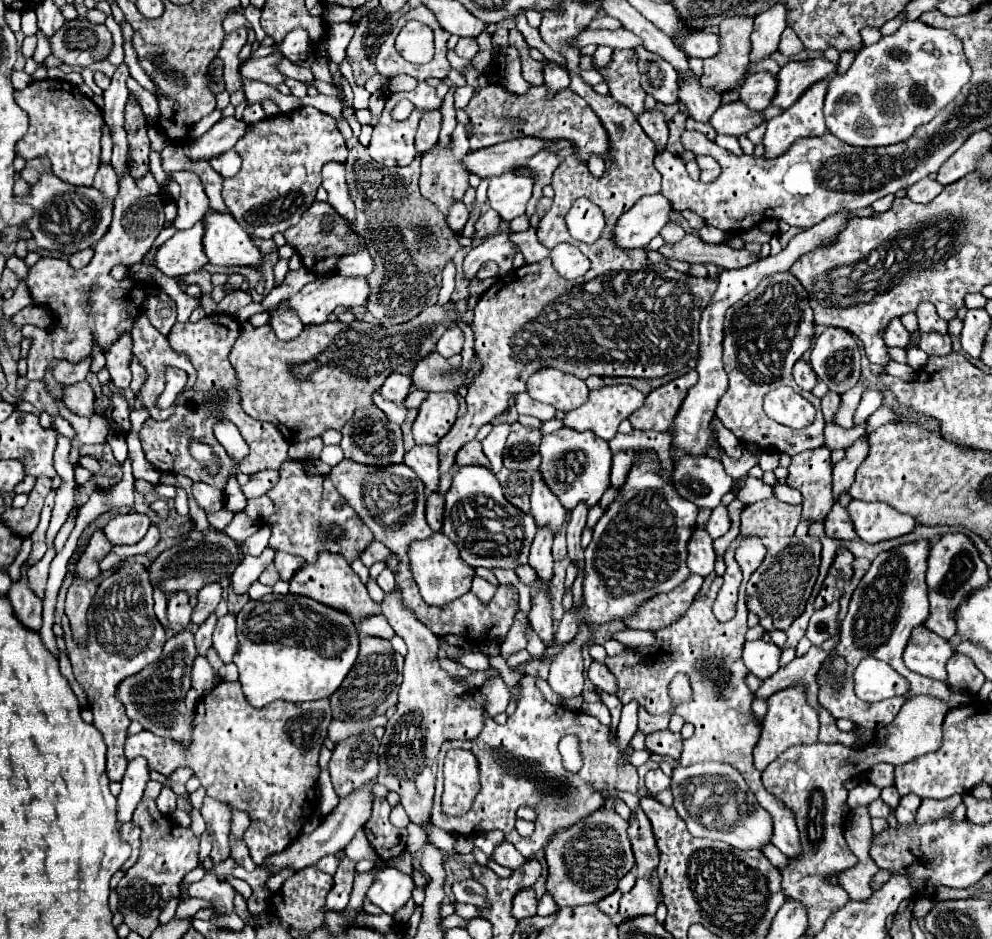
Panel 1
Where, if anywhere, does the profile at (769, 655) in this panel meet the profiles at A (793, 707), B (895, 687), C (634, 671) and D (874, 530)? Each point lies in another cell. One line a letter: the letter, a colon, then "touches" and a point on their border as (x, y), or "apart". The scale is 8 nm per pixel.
A: apart
B: apart
C: touches (742, 659)
D: apart

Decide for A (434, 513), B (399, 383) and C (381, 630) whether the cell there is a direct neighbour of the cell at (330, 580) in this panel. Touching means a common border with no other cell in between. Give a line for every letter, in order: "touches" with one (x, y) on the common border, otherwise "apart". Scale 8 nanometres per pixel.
A: apart
B: apart
C: touches (368, 615)

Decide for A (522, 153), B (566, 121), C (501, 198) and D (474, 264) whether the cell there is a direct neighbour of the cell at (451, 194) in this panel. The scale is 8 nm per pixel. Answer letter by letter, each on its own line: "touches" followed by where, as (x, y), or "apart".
A: touches (463, 163)
B: touches (468, 141)
C: apart
D: apart

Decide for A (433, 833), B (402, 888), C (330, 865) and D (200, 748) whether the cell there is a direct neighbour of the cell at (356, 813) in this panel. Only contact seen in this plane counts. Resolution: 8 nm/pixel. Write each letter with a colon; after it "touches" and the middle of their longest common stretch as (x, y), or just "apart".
A: apart
B: apart
C: touches (323, 856)
D: touches (281, 851)

